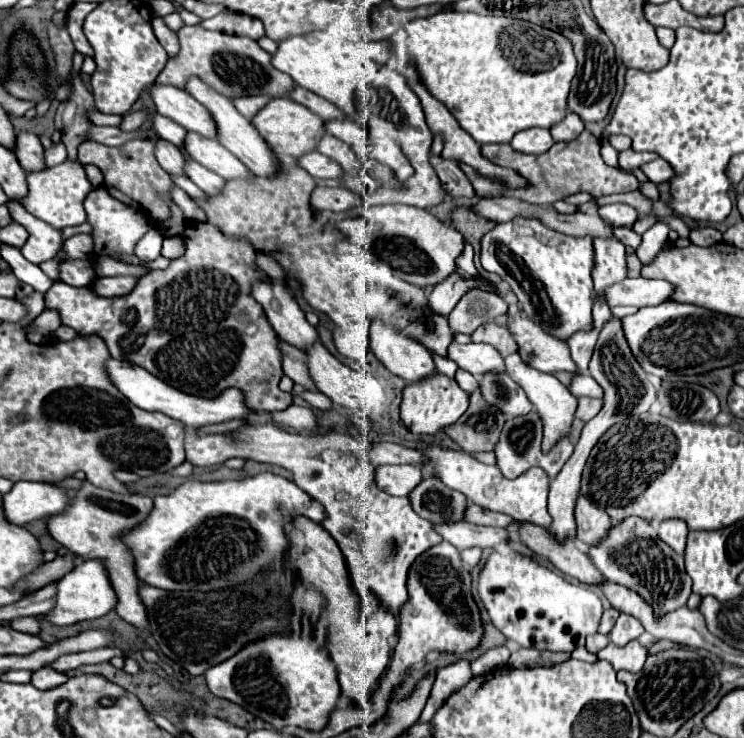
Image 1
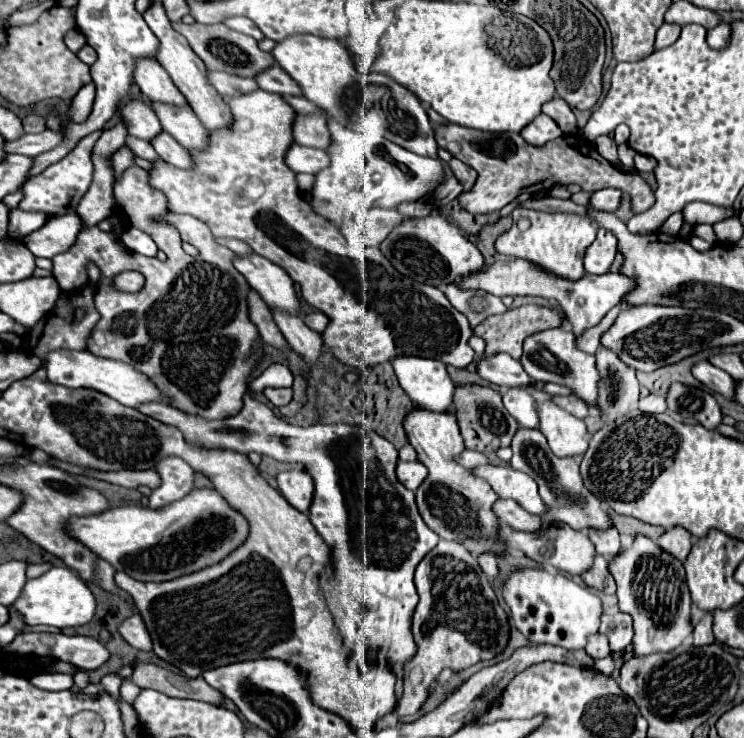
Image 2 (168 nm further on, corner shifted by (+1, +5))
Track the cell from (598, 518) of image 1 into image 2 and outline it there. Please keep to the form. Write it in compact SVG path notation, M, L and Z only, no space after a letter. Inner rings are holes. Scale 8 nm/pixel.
M614 524L606 530L588 528L588 538L596 546L596 554L602 554L608 560L612 556L616 556L616 552L620 552L620 536L618 536L618 530Z

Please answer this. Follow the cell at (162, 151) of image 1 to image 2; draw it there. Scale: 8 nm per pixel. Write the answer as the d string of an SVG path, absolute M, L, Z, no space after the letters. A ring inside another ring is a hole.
M128 100L124 104L122 120L128 126L128 134L142 140L154 140L162 132L162 126L154 110L138 100Z

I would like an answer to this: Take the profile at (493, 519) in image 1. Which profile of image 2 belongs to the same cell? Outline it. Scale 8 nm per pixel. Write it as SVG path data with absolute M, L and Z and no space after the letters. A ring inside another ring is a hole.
M496 500L496 504L492 506L492 512L496 514L496 518L514 528L514 530L524 530L524 532L534 532L536 528L540 528L540 516L532 516L528 512L524 512L524 508L520 508L514 500Z

